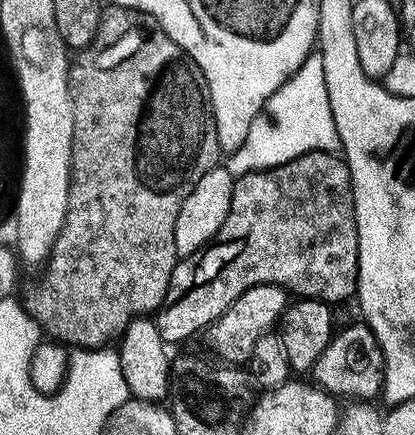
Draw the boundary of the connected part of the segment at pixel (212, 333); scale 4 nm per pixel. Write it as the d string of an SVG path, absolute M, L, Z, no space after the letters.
M253 282L218 318L209 324L206 329L211 355L219 358L223 363L244 366L248 363L248 357L252 347L258 342L258 338L269 335L279 325L280 318L288 308L290 296L279 284L267 282Z

